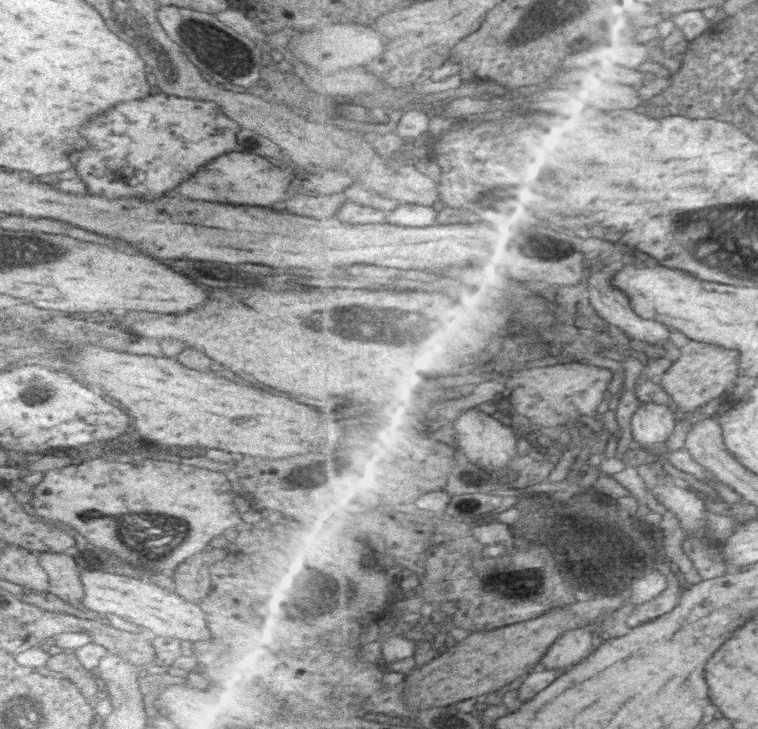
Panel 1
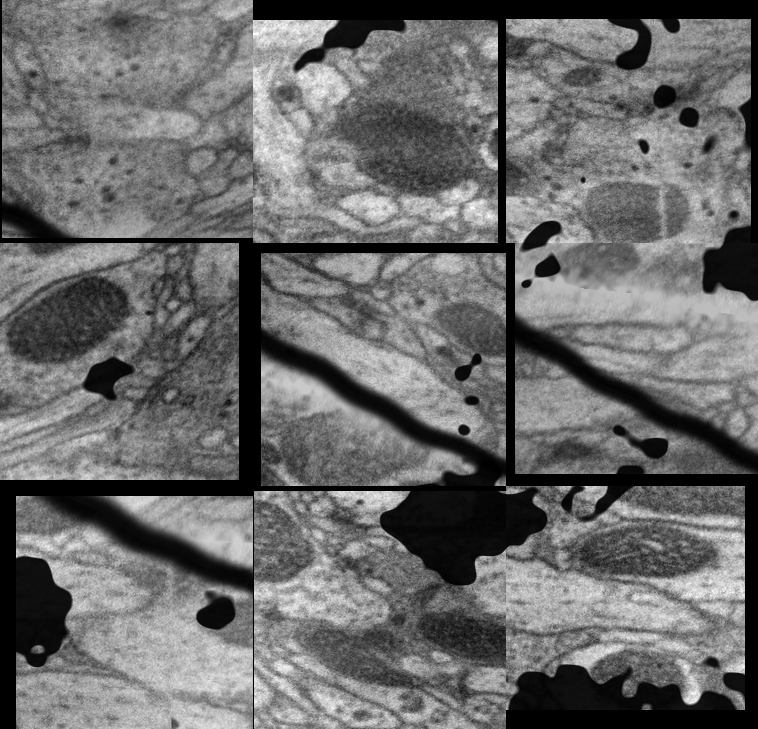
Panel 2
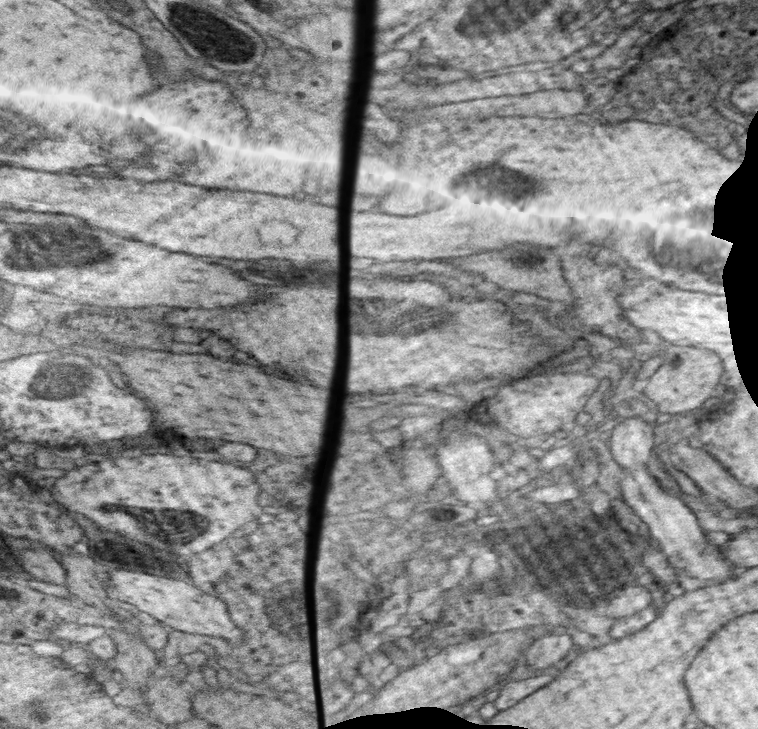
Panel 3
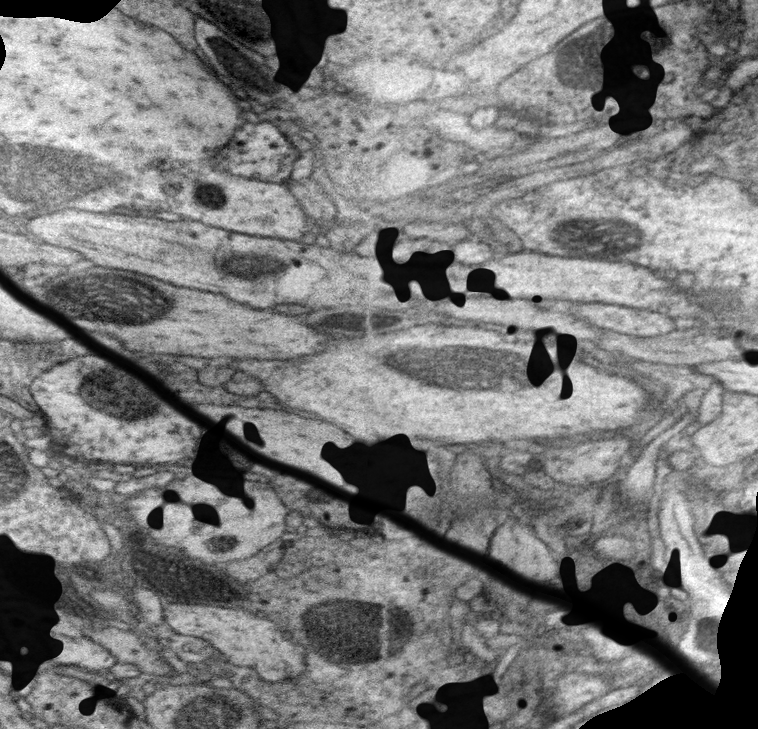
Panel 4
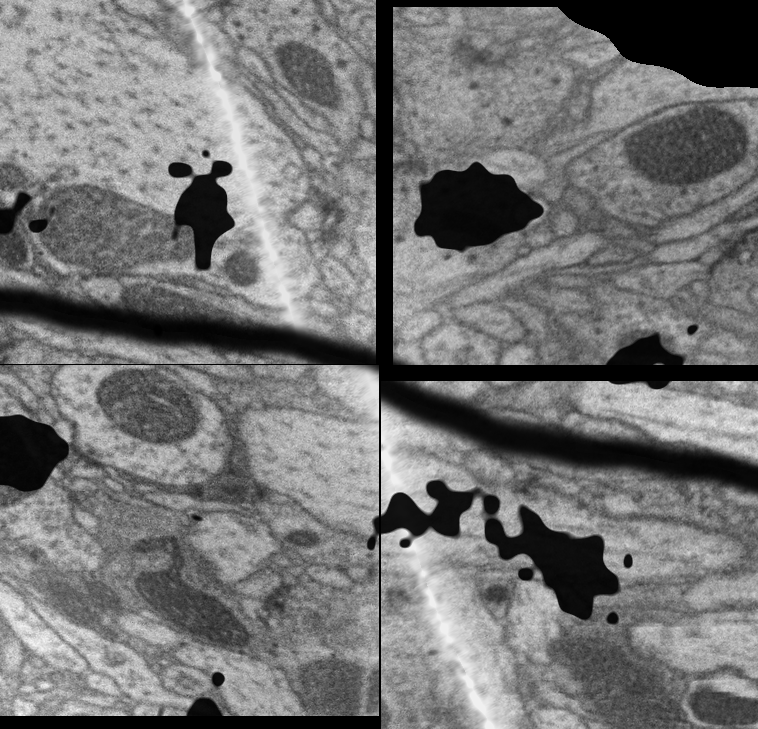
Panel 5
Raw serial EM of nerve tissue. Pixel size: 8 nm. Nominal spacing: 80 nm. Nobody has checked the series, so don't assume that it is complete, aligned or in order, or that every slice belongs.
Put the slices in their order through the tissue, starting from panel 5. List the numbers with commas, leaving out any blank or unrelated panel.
5, 2, 4, 3, 1

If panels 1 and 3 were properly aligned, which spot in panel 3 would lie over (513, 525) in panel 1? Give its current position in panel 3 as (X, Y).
(490, 534)

